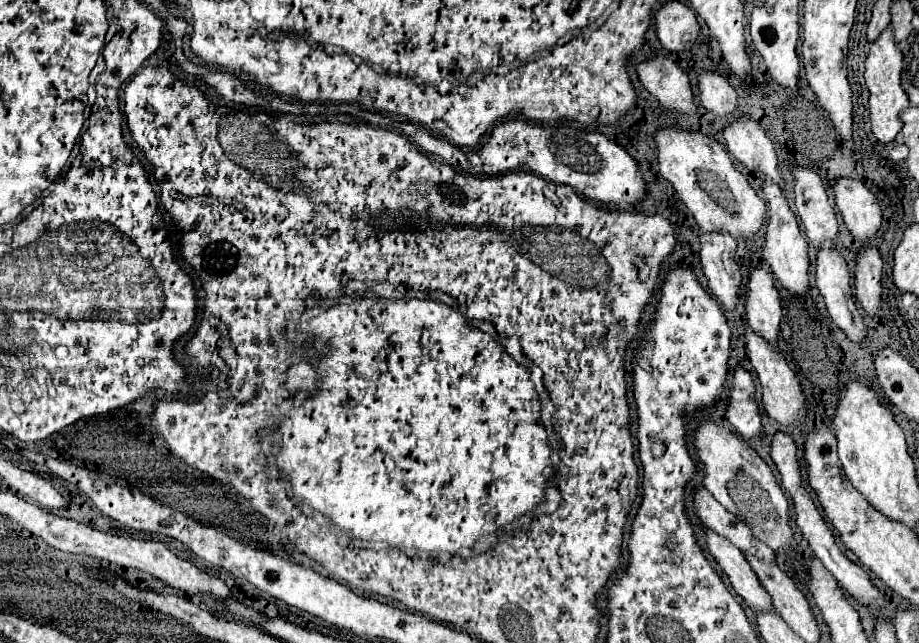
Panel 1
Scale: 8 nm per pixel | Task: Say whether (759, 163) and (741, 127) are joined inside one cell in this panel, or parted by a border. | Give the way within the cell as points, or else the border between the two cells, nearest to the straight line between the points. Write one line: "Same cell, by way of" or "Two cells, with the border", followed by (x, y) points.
Same cell, by way of (749, 145)

